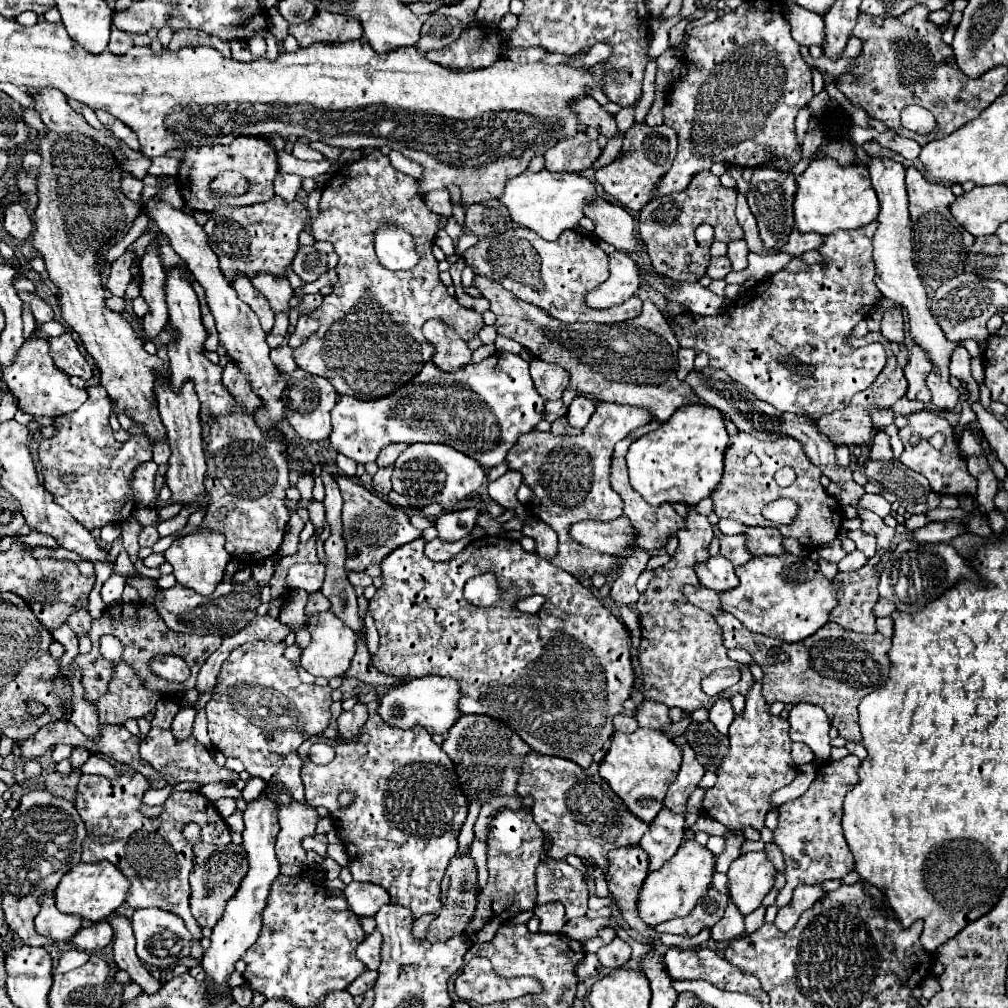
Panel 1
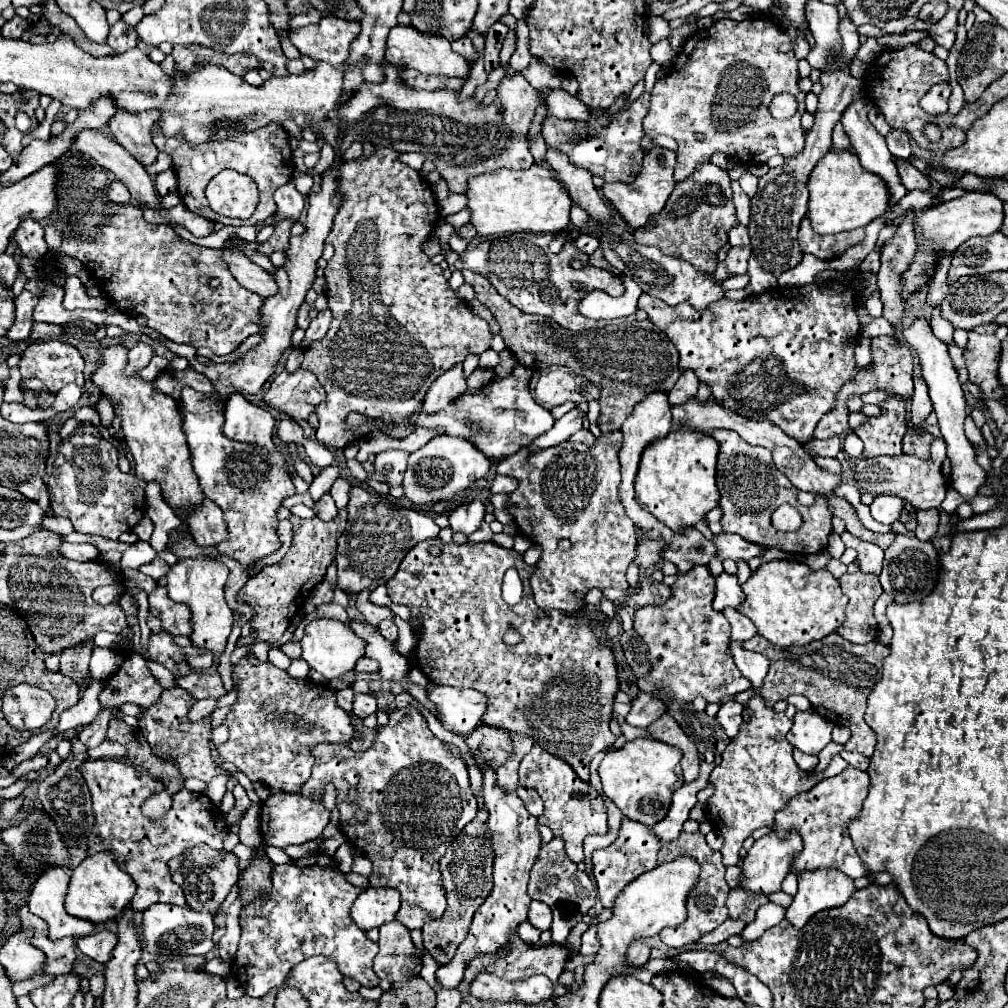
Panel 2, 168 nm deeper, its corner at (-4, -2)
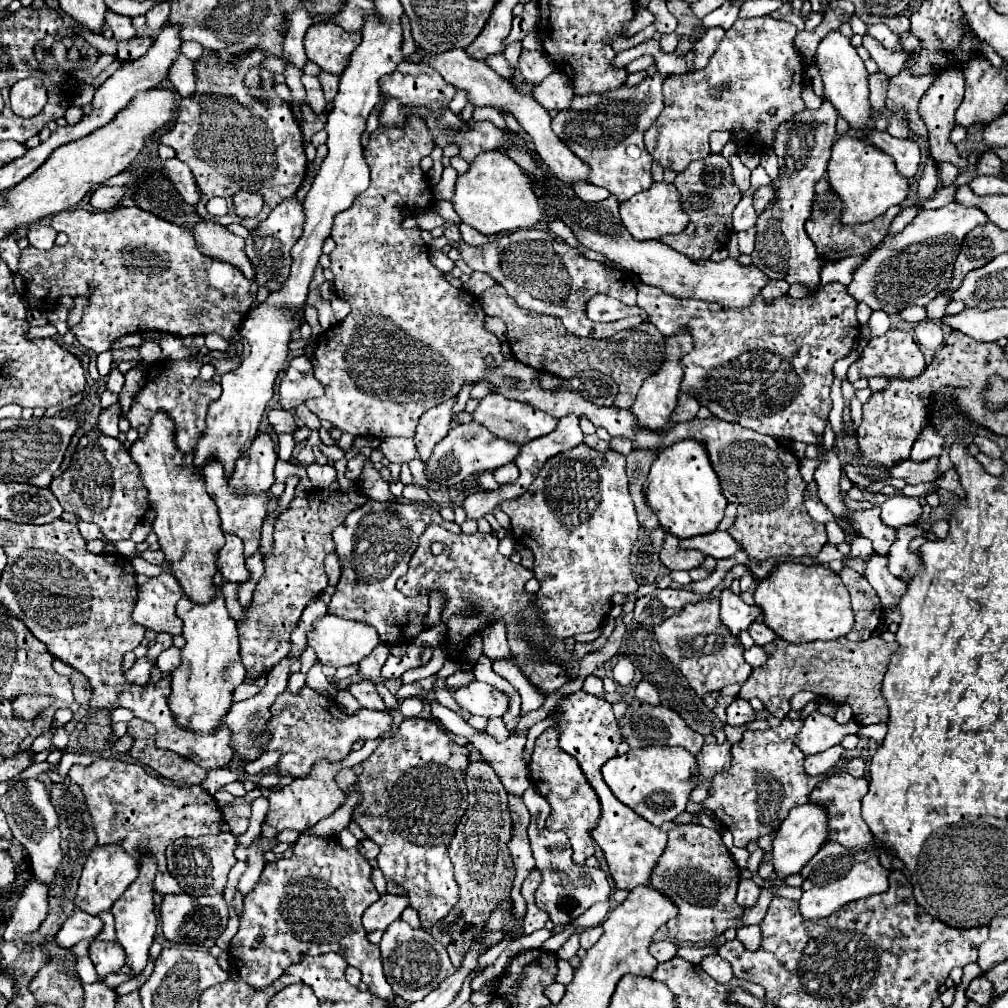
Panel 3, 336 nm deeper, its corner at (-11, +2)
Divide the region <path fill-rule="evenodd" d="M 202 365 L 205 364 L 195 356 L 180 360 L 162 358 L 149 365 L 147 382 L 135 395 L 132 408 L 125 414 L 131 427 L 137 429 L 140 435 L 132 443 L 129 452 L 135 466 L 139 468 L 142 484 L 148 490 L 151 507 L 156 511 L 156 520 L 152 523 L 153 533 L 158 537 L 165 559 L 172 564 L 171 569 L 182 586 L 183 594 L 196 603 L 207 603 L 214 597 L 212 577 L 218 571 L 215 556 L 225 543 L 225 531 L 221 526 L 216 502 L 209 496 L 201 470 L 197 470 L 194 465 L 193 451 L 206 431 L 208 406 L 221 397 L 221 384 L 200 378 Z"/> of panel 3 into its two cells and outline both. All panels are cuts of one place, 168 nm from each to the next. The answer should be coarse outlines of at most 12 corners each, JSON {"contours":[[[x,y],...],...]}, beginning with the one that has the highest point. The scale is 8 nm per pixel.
{"contours":[[[162,358],[125,414],[139,437],[164,409],[193,453],[221,384],[200,358]],[[164,409],[131,446],[183,594],[214,597],[225,531]]]}

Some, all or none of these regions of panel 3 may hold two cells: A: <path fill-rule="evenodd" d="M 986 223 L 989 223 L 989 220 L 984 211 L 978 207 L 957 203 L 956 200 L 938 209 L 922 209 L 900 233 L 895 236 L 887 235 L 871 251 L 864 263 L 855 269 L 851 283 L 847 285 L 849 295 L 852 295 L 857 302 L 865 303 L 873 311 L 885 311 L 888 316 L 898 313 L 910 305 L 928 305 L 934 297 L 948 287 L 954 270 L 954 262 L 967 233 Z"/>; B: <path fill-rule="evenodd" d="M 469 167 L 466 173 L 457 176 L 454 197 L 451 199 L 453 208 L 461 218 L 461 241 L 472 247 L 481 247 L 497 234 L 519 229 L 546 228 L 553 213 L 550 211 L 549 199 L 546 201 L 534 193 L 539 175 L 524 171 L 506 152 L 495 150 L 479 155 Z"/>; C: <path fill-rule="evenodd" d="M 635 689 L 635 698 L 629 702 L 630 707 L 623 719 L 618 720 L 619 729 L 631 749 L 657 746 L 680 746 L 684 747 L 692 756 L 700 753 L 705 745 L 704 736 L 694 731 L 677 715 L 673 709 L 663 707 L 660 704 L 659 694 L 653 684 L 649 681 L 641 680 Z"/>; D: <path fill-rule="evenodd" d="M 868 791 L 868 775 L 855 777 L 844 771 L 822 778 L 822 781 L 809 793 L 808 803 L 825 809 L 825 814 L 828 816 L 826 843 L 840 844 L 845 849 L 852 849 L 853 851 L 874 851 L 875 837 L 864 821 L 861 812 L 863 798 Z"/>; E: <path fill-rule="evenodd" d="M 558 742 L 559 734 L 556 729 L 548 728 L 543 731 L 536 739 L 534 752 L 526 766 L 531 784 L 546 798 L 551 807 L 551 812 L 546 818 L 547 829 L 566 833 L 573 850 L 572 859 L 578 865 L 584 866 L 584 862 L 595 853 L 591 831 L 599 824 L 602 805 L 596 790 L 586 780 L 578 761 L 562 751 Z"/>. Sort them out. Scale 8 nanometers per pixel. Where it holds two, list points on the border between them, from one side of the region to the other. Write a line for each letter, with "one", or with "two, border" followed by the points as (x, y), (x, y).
A: one
B: two, border (461, 223), (466, 222), (489, 237)
C: two, border (634, 699), (641, 700), (650, 705), (659, 704)
D: one
E: one

